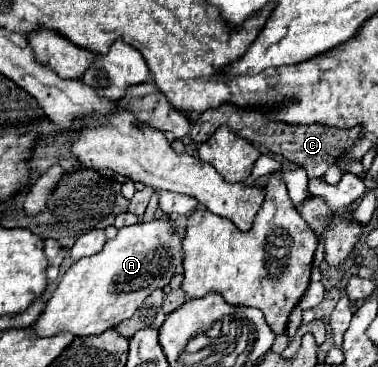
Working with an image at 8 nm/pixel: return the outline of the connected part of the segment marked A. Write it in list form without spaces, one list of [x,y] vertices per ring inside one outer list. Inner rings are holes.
[[[164,219],[124,227],[114,239],[106,241],[102,251],[76,261],[62,275],[62,281],[30,329],[38,337],[58,333],[72,333],[76,337],[100,335],[132,317],[154,289],[168,285],[178,265],[182,265],[182,239]]]

